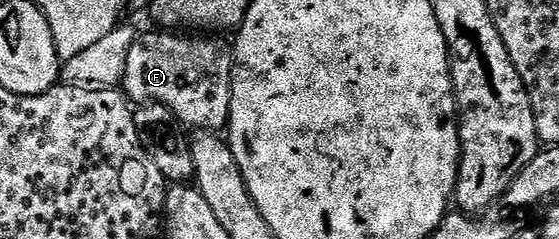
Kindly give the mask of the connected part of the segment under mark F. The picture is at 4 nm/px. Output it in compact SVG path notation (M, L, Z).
M141 33L130 48L122 81L123 93L136 104L157 102L170 108L181 127L223 131L230 116L233 47L219 42L216 36L156 33L160 34Z

